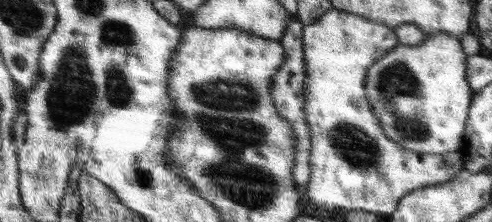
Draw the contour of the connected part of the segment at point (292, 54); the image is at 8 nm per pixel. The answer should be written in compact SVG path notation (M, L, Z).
M296 18L290 21L285 34L279 37L279 42L285 48L285 61L281 63L279 71L271 77L271 98L279 116L291 124L295 132L295 165L293 165L293 178L295 183L305 187L311 177L311 164L309 164L309 126L305 120L306 99L304 99L305 81L307 78L306 53L305 53L305 26Z

